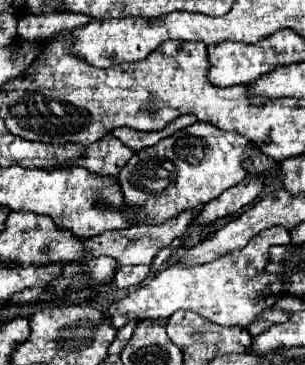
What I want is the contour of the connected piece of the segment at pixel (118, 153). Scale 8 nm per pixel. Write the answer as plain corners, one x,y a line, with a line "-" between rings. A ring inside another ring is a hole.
105,134
101,140
89,146
89,154
77,162
77,166
93,172
93,174
105,174
111,178
117,178
121,168
127,164
127,160
135,154
135,150
127,148
125,144
117,142
113,134

